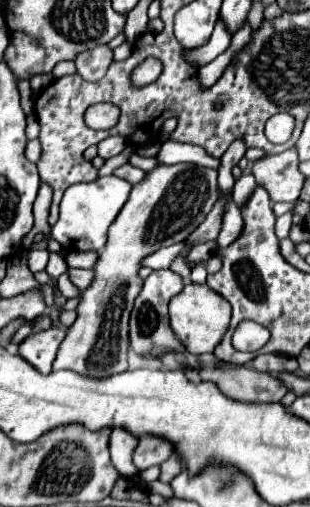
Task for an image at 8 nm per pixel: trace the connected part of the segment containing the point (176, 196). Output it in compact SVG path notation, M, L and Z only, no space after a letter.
M189 163L159 165L133 187L131 199L109 227L107 245L93 269L95 277L79 297L77 319L59 347L53 369L71 369L97 379L127 371L127 323L133 301L143 287L139 277L143 259L161 247L185 241L207 217L217 197L217 171Z

